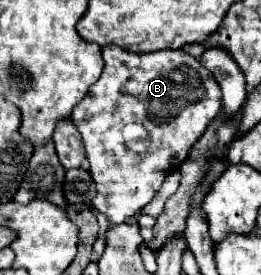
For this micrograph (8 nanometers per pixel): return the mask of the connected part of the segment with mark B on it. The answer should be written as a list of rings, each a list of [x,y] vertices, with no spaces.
[[[108,44],[102,48],[102,58],[102,76],[72,108],[70,118],[82,134],[86,158],[90,162],[90,176],[96,184],[92,206],[108,218],[108,228],[112,228],[116,224],[124,224],[132,216],[140,216],[142,208],[160,190],[164,178],[188,158],[196,140],[204,134],[208,124],[220,112],[220,88],[212,72],[208,72],[208,68],[204,68],[194,56],[182,50],[132,54],[120,46]]]

